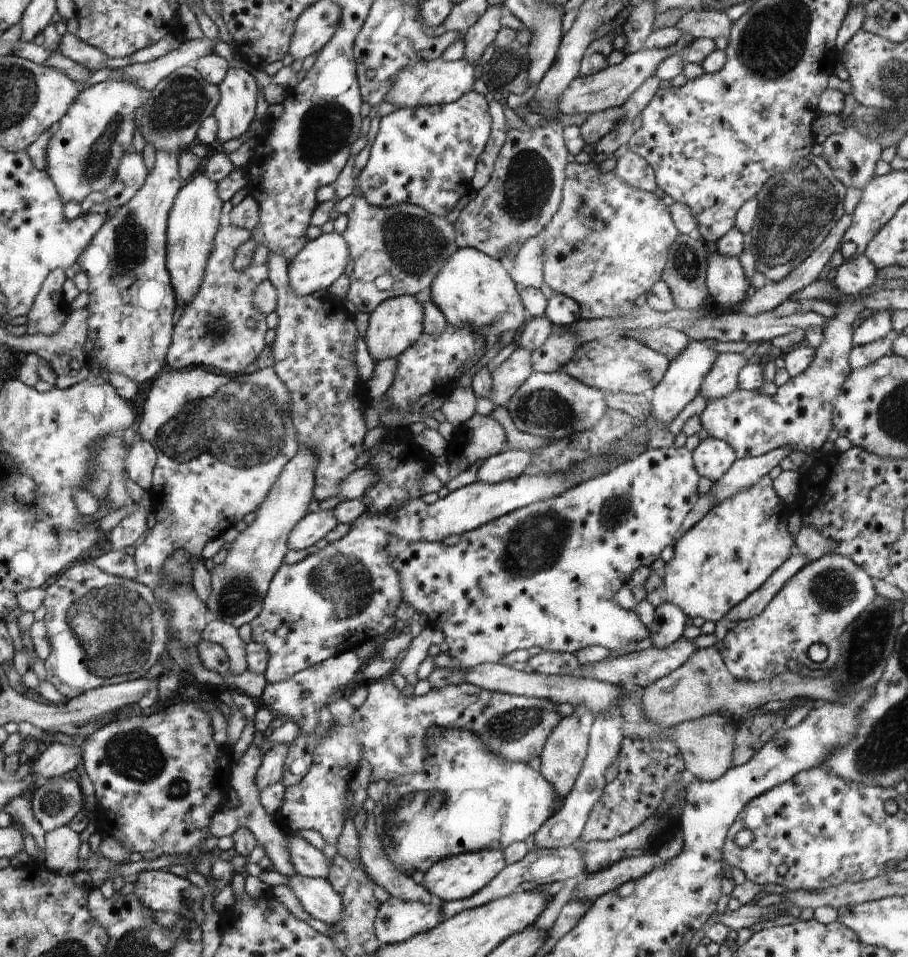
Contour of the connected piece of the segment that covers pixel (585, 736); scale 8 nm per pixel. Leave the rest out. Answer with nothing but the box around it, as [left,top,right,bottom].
[540,708,596,810]

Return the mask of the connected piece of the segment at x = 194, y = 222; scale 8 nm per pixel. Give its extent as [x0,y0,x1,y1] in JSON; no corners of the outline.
[170,172,222,306]

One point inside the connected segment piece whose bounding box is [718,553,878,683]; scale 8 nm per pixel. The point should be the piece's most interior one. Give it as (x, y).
(816, 605)

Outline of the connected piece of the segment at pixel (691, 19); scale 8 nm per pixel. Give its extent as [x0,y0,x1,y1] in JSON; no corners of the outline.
[678,9,732,41]

